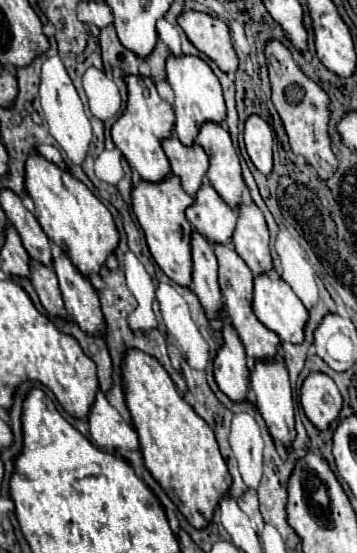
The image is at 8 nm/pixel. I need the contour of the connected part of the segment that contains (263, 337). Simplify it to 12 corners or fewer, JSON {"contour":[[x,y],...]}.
{"contour":[[231,244],[215,246],[225,310],[253,360],[277,358],[279,336],[253,308],[253,274]]}

